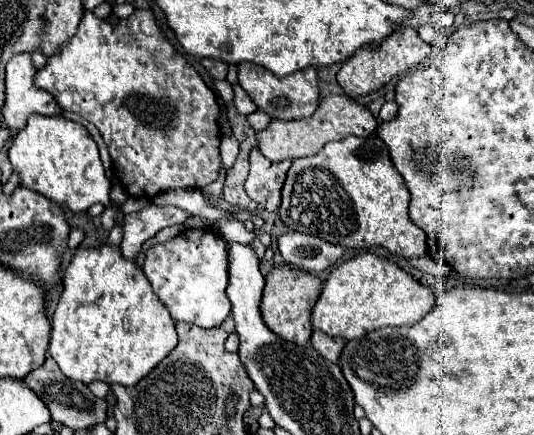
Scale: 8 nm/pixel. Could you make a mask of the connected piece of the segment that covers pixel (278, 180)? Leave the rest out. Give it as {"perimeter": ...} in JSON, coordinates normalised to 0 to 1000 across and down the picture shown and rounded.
{"perimeter":[[[478,338],[470,347],[470,393],[459,416],[463,448],[493,480],[519,485],[526,471],[526,430],[534,421],[537,393],[545,384],[545,370],[522,370],[511,375]]]}

